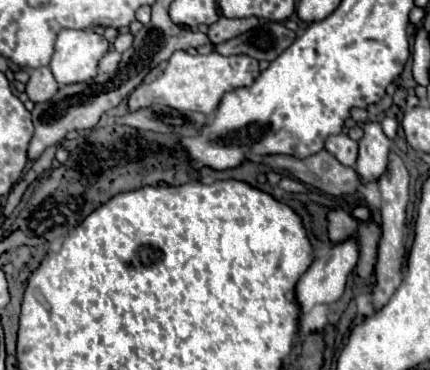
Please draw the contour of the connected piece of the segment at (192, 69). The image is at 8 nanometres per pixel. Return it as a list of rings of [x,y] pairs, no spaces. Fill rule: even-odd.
[[[176,51],[158,79],[154,79],[152,83],[142,83],[130,93],[128,111],[138,111],[152,107],[152,103],[162,103],[178,111],[198,111],[212,115],[216,113],[218,103],[226,91],[248,87],[256,81],[258,75],[260,75],[258,61],[250,59],[248,55],[224,57],[220,53],[190,55],[188,51]]]

